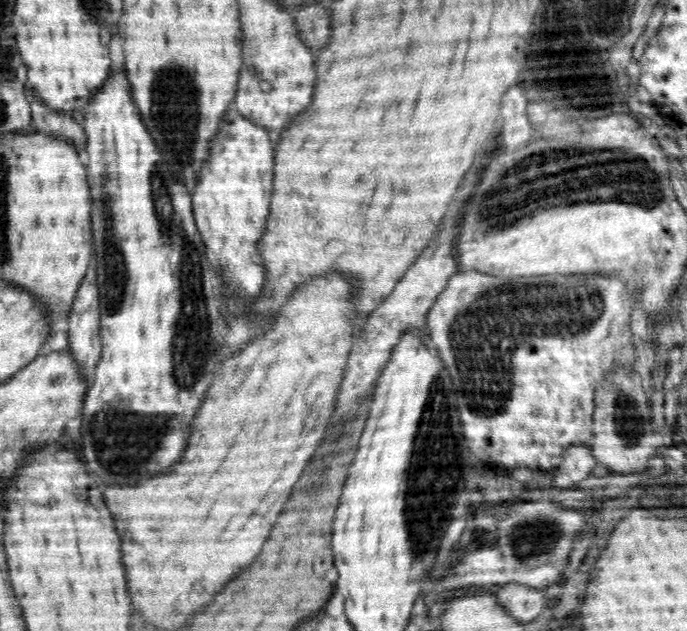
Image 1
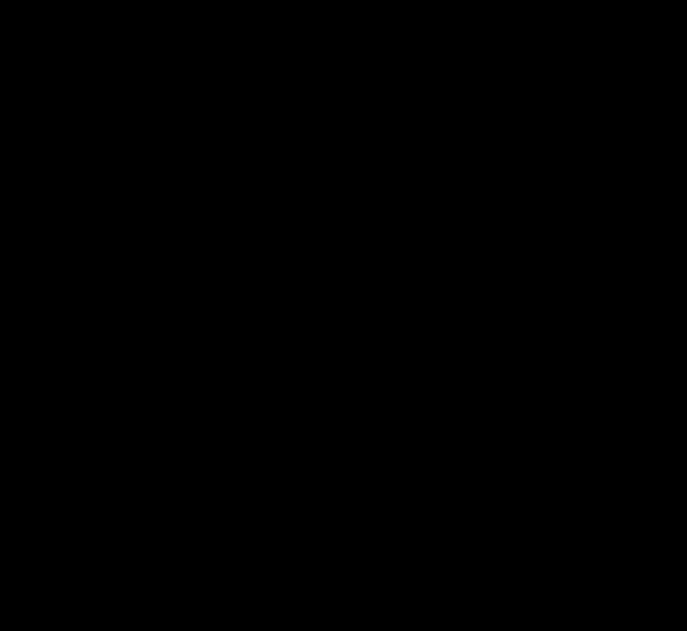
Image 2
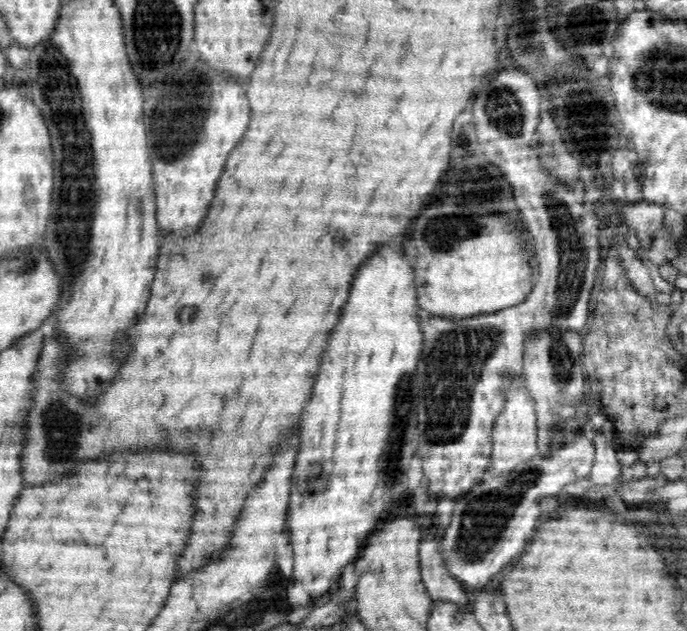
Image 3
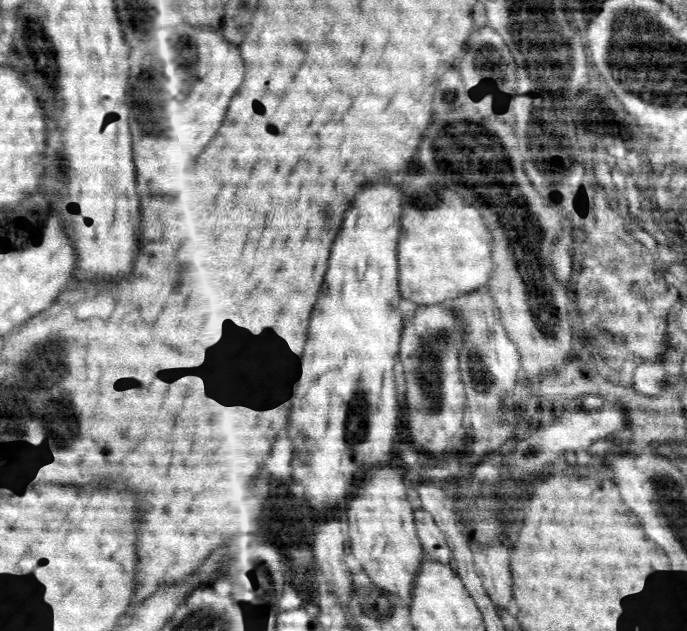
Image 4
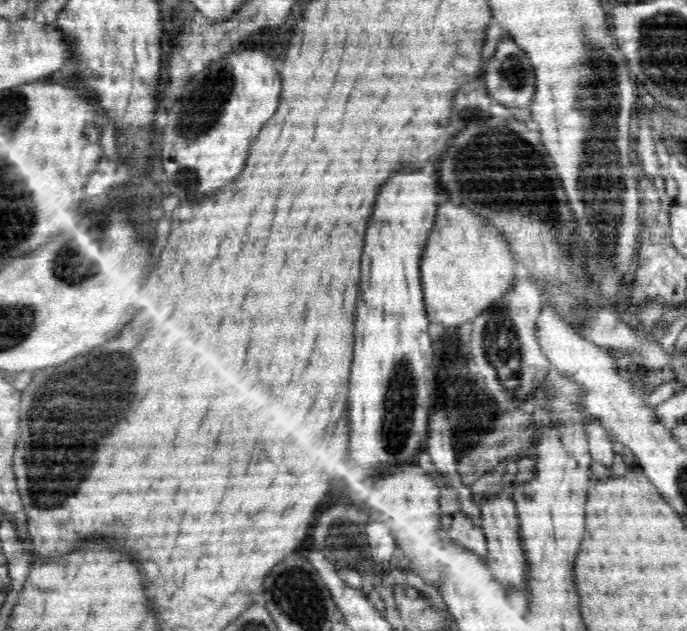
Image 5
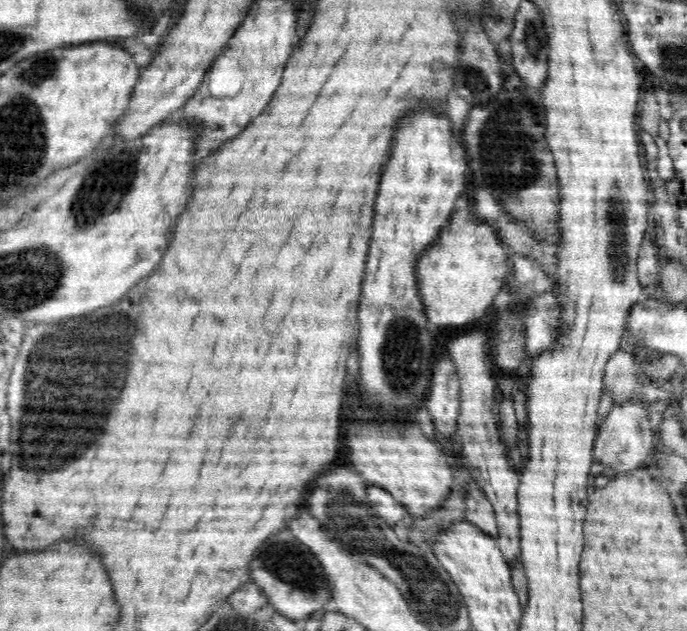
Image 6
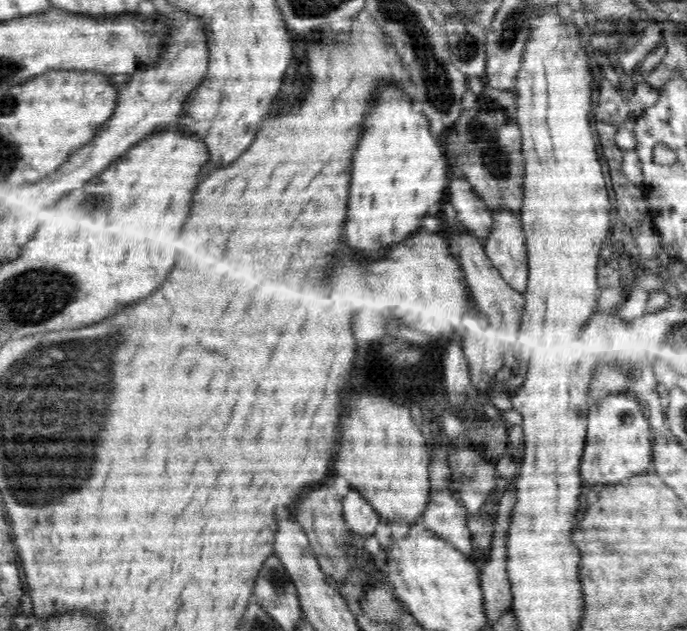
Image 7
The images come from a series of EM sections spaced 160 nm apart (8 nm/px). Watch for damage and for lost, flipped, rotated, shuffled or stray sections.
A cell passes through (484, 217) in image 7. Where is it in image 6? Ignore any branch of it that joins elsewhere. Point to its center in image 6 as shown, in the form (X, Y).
(521, 241)

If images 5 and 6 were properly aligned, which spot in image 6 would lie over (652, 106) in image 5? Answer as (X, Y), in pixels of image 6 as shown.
(664, 110)

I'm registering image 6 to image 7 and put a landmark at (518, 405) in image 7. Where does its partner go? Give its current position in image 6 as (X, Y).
(516, 391)

